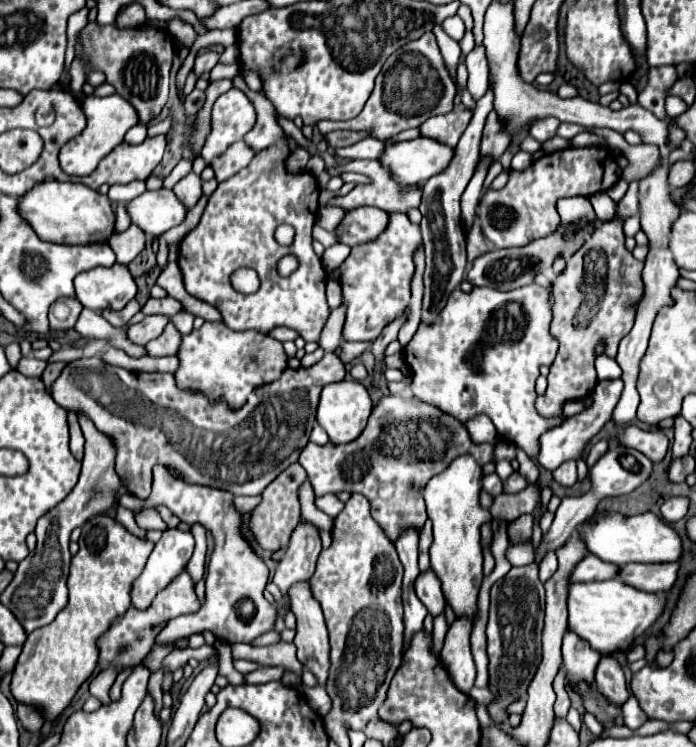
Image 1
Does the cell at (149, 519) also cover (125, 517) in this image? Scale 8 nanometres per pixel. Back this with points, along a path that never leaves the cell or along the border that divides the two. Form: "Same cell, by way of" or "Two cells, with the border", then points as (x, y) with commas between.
Two cells, with the border (136, 512), (134, 516), (136, 522), (138, 523), (138, 526), (140, 526), (140, 528), (145, 528), (147, 531)

